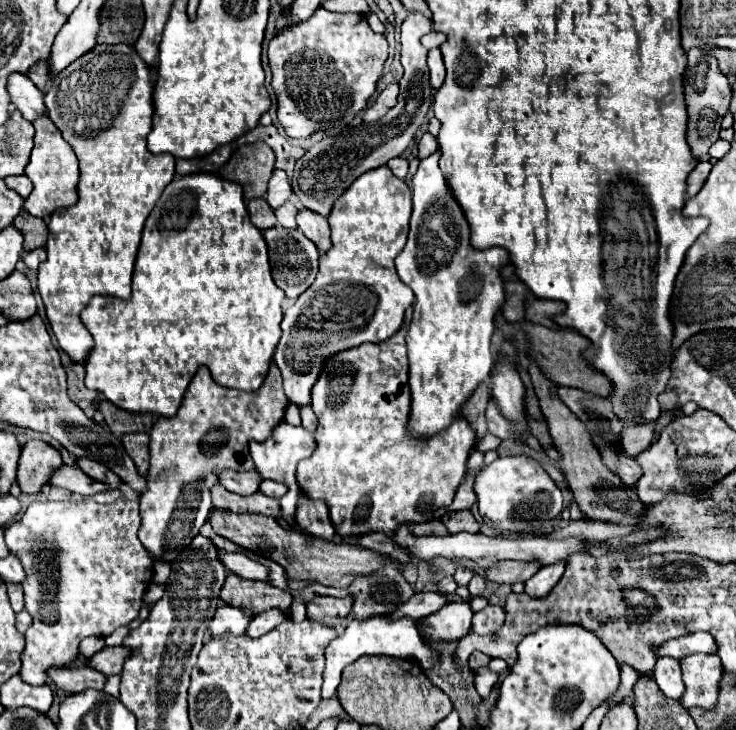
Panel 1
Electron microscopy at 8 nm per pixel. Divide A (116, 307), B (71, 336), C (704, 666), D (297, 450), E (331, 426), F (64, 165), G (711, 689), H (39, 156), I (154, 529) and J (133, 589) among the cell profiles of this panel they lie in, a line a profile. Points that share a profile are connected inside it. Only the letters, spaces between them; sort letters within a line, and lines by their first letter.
A
B
C G
D
E
F H
I
J

